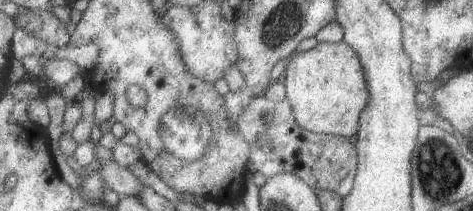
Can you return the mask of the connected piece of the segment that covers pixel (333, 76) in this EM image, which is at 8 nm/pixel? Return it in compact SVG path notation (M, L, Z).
M319 42L314 49L295 53L287 60L282 80L301 128L345 138L358 132L360 116L368 105L370 94L359 55L347 43Z

